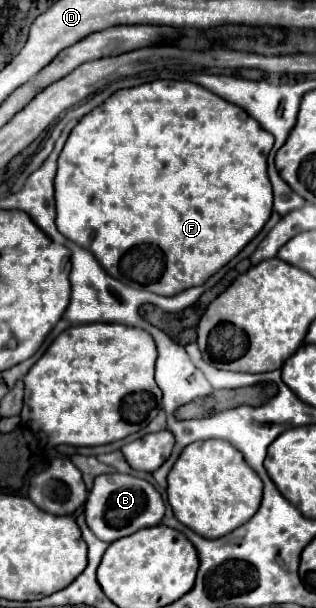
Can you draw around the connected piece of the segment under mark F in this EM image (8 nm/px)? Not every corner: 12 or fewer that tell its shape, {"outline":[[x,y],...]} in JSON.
{"outline":[[190,81],[72,129],[58,231],[156,295],[266,225],[274,137]]}

